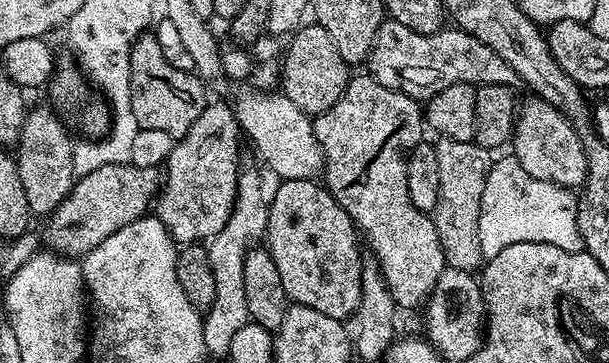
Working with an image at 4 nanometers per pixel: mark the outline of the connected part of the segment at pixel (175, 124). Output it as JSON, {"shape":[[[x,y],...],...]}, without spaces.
{"shape":[[[150,31],[141,33],[134,40],[130,61],[130,103],[139,130],[163,130],[176,141],[181,139],[208,105],[203,80],[191,71],[176,69],[169,64],[161,52],[160,43]]]}

